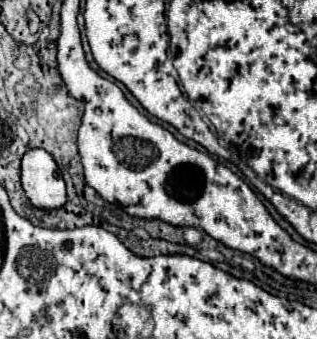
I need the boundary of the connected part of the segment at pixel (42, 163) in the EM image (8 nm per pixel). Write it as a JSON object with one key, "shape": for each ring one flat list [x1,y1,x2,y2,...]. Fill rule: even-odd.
{"shape":[[28,149,22,157,20,177,22,189,34,207,60,209,66,205,66,185,48,151]]}

